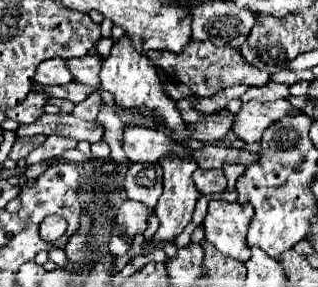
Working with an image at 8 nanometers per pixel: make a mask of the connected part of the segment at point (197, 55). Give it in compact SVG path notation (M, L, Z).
M191 41L183 53L171 53L171 51L159 51L157 53L157 61L155 61L155 53L147 53L153 63L157 63L173 81L185 83L187 87L191 87L191 91L199 97L211 97L213 93L217 93L223 87L231 87L237 83L249 85L249 87L263 87L269 81L269 73L249 65L239 51L235 51L233 47L215 47L213 43L201 43L201 41Z

